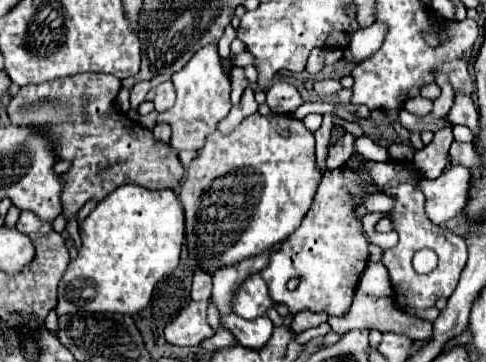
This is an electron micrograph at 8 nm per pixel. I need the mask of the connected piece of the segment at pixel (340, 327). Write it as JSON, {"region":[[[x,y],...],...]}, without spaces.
{"region":[[[356,292],[348,314],[330,316],[328,324],[338,334],[346,334],[354,328],[376,328],[380,332],[410,334],[414,340],[428,340],[432,334],[432,324],[428,320],[410,318],[406,312],[394,306],[392,298],[376,298],[362,292]]]}

